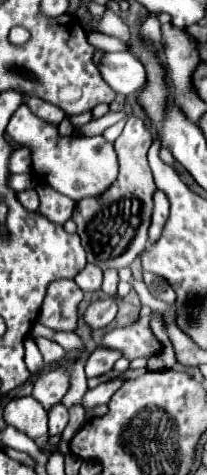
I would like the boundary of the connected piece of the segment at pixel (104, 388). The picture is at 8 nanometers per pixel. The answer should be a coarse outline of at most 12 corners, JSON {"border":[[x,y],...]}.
{"border":[[114,377],[86,391],[84,409],[108,403],[122,387],[124,377]]}

